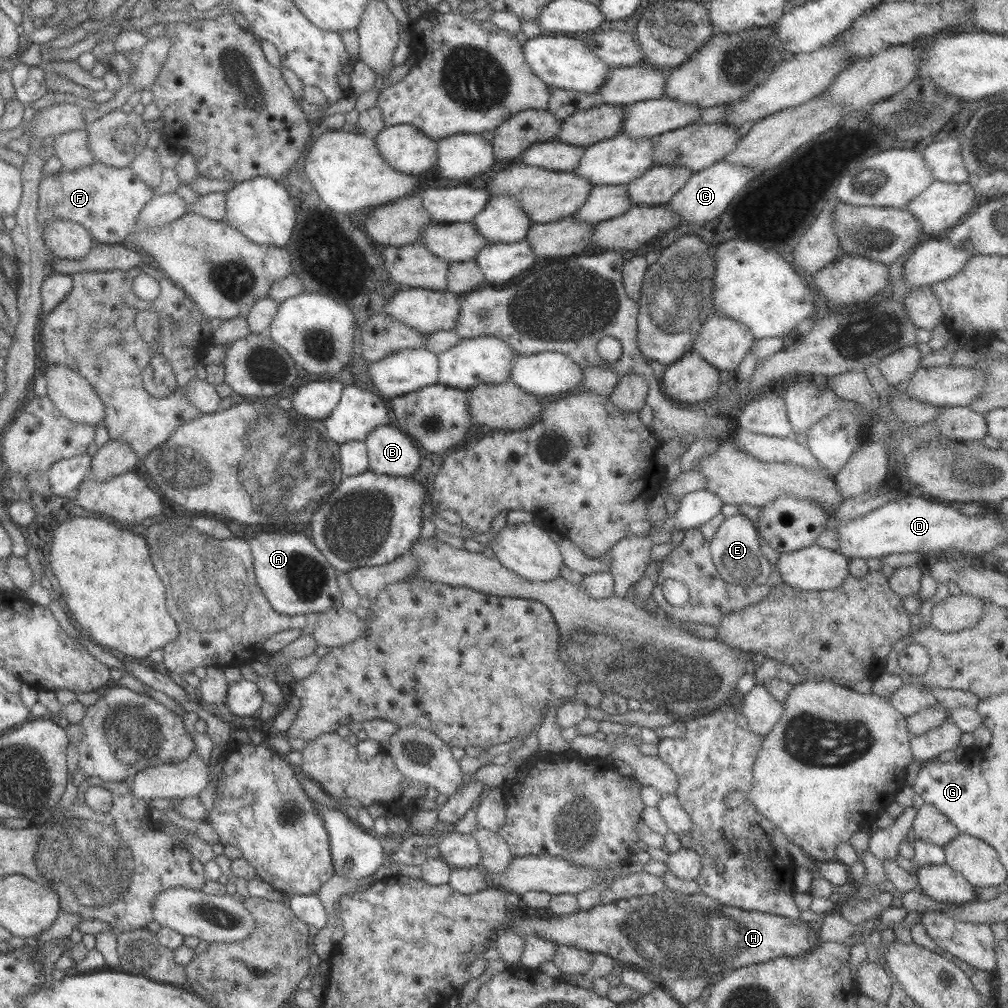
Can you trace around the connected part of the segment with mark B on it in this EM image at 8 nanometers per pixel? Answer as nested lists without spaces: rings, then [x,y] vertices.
[[[379,426],[365,437],[364,443],[368,470],[375,474],[409,477],[419,466],[417,444],[400,428]]]

